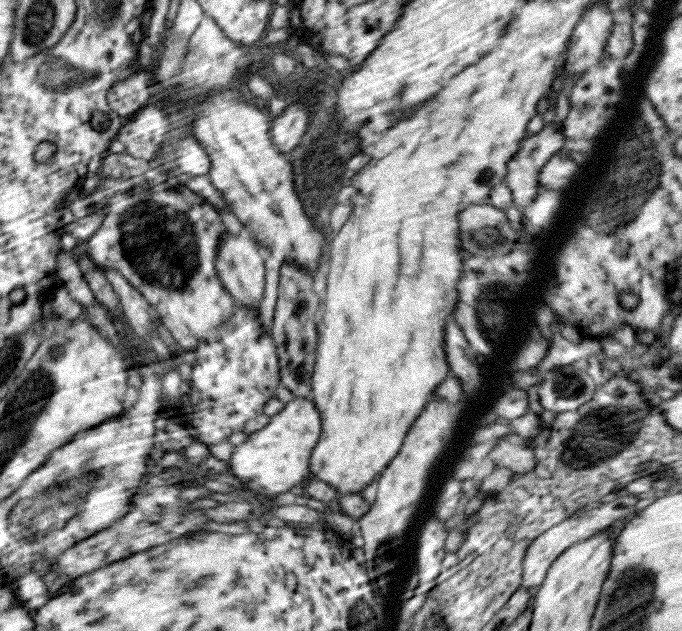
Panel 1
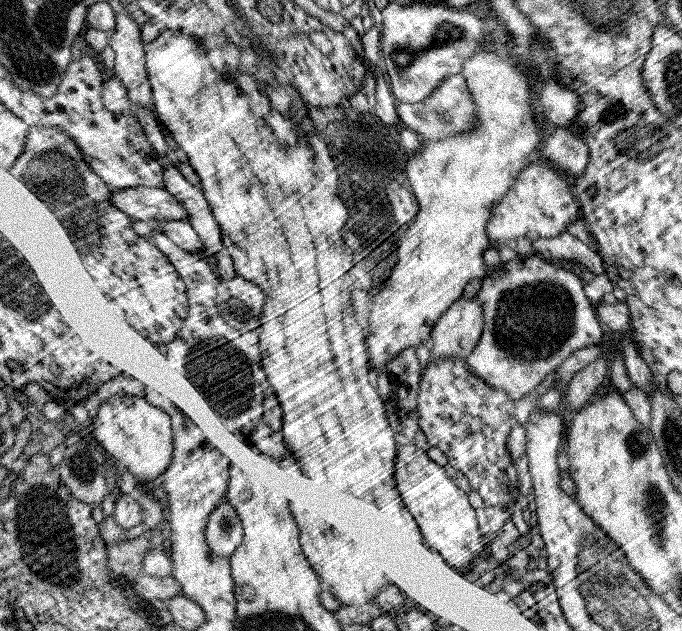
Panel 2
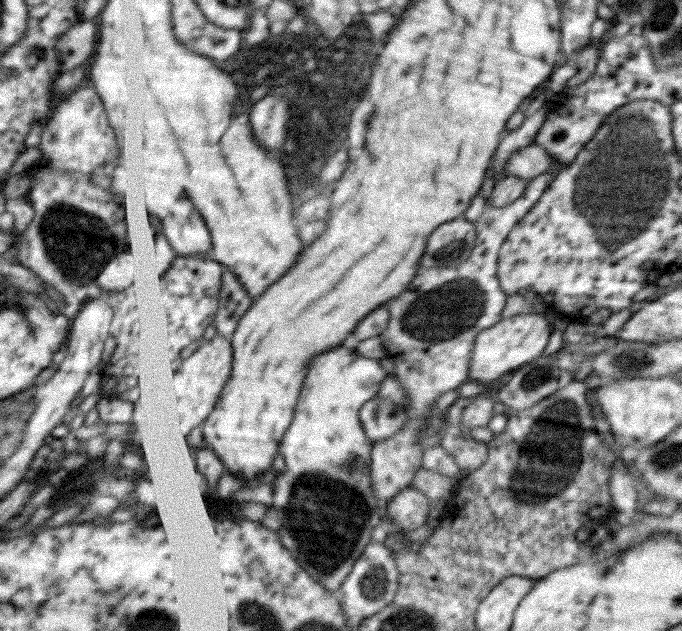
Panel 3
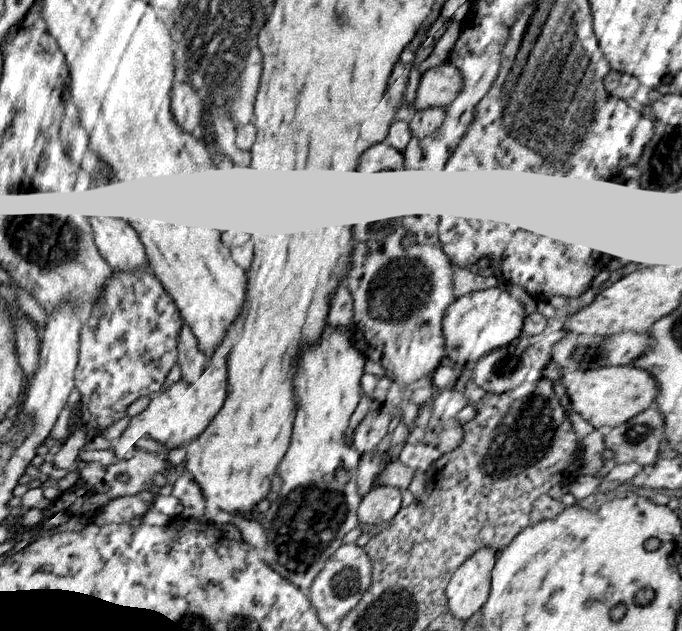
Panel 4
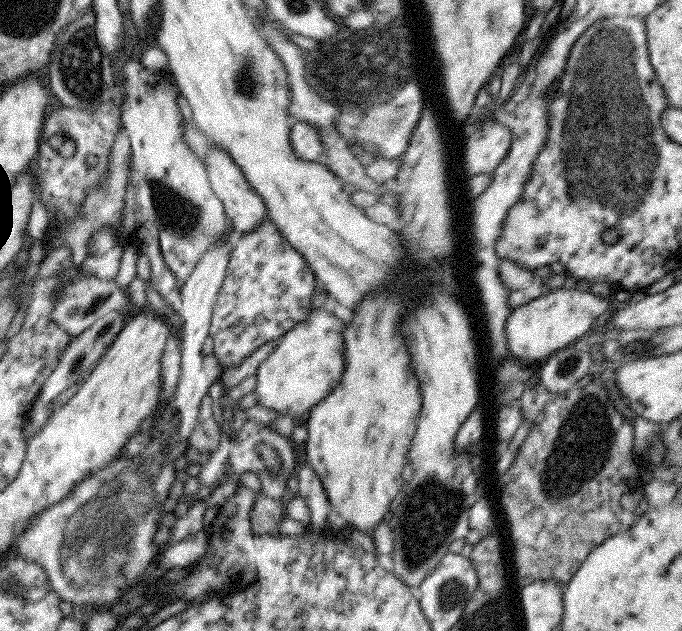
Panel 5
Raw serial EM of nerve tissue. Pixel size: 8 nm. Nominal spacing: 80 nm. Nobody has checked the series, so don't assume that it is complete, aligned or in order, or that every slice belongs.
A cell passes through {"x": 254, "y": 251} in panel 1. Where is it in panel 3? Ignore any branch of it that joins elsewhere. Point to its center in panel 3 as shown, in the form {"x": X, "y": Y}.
{"x": 187, "y": 234}

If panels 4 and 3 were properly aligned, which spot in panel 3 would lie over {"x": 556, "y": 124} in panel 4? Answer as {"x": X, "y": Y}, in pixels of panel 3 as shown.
{"x": 617, "y": 207}

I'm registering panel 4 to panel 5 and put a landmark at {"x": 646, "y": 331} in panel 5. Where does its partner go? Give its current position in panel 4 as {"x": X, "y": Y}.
{"x": 578, "y": 341}

